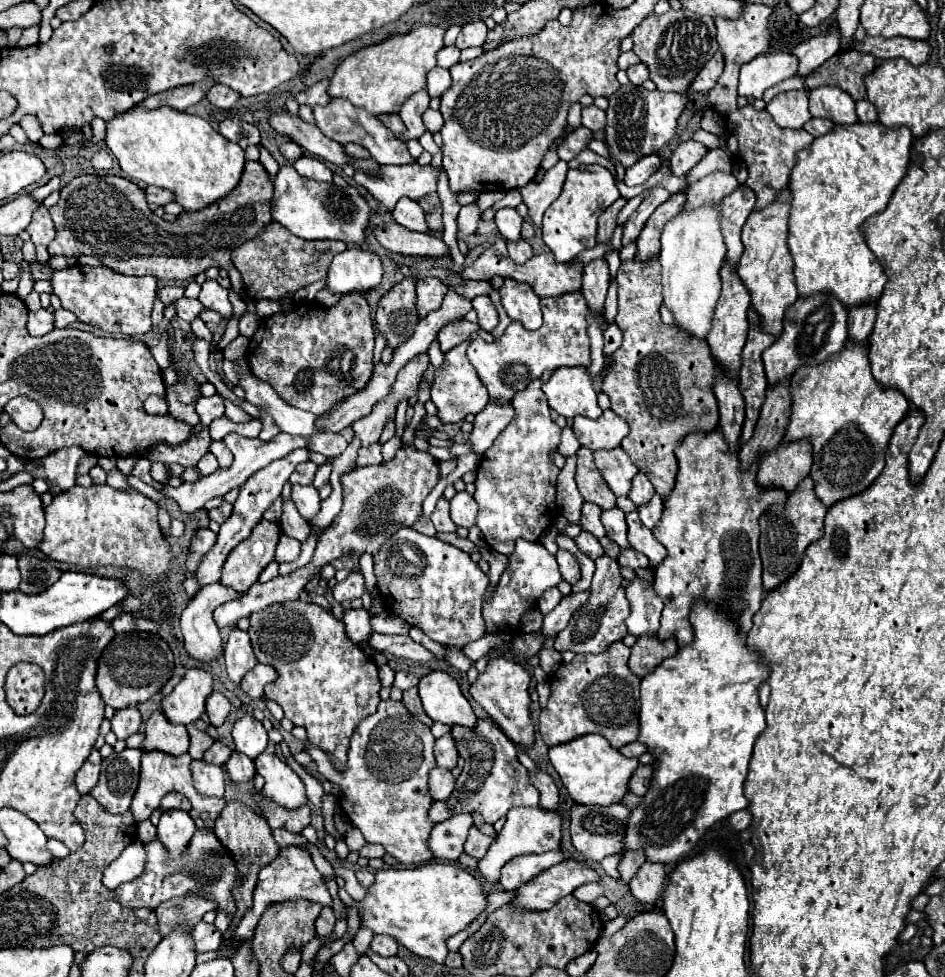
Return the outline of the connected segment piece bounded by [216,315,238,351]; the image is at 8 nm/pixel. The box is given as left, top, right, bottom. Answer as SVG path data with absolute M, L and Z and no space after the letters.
M232 315L232 317L228 319L228 325L226 325L226 331L224 331L222 339L218 341L216 349L218 349L218 351L224 351L224 349L226 349L226 345L228 345L230 341L234 341L234 339L236 339L236 335L238 335L238 319L236 319L236 317Z

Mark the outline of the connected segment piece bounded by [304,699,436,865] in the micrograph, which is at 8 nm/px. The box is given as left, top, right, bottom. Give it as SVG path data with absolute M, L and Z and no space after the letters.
M382 701L374 715L362 719L352 735L348 751L348 769L338 775L324 751L304 743L304 751L316 763L316 771L326 781L340 785L340 809L348 821L358 827L368 843L382 845L404 865L420 865L434 855L428 847L428 835L434 823L428 819L432 807L428 791L428 773L436 767L434 735L430 727L410 715L402 701Z

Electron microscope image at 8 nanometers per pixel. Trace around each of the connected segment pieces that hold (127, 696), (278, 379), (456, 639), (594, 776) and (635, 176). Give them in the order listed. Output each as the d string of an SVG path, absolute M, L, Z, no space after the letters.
M124 633L116 635L104 649L104 655L100 655L96 687L100 689L100 697L106 705L122 709L148 701L160 687L166 685L166 681L172 677L172 669L174 655L162 637L150 633Z
M344 295L336 305L324 307L318 303L296 305L288 313L276 313L264 319L258 331L250 339L248 361L252 373L272 385L272 389L288 401L288 405L324 415L336 401L354 395L364 389L372 375L372 351L374 351L374 329L370 319L370 307L364 295Z
M404 527L380 547L374 557L374 571L384 607L420 627L430 639L446 647L464 647L486 633L480 609L488 575L480 571L468 553L454 545Z
M582 735L570 743L550 749L550 763L558 771L570 797L580 805L612 805L628 793L628 779L638 767L638 759L628 759L600 735Z
M648 155L640 161L636 161L632 167L626 169L626 177L624 177L624 183L626 185L642 185L644 181L648 181L650 175L654 175L660 167L660 157L658 155Z

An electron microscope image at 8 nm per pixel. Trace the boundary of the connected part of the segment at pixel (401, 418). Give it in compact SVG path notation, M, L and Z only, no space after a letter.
M403 399L400 401L398 404L398 407L396 409L396 429L395 429L395 435L402 437L404 433L404 429L406 427L406 419L405 419L405 414L406 410L408 408L408 399Z

